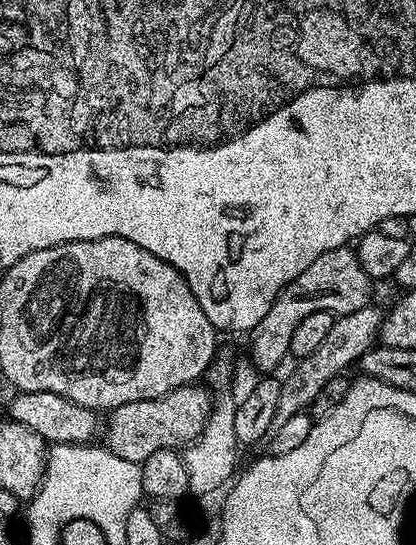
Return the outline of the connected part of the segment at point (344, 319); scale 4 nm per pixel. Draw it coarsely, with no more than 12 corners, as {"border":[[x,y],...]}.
{"border":[[384,308],[333,321],[317,353],[281,382],[273,428],[376,346]]}

